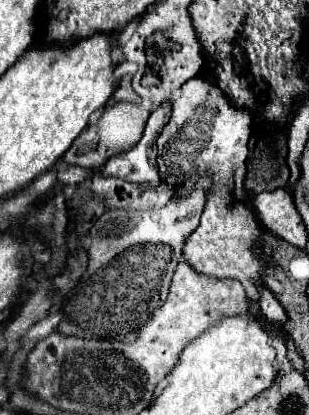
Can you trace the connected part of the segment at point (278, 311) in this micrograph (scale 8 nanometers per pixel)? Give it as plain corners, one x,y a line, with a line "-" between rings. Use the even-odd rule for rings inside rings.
262,287
262,297
260,297
260,309
262,309
262,313
266,315
266,319
268,321
276,321
278,325
284,325
286,323
286,311
284,311
284,307
274,299
274,295
266,289
266,287

